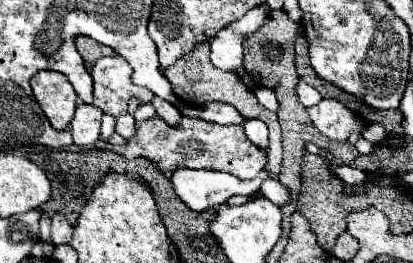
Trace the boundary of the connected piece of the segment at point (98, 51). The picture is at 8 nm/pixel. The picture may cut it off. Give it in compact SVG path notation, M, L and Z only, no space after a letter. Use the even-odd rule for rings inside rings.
M77 36L75 44L77 44L79 54L81 54L83 60L85 60L87 70L91 70L91 66L93 66L99 58L103 58L103 56L113 56L113 54L115 54L113 48L103 46L103 44L99 44L97 40L93 40L93 38L89 38L89 36Z

